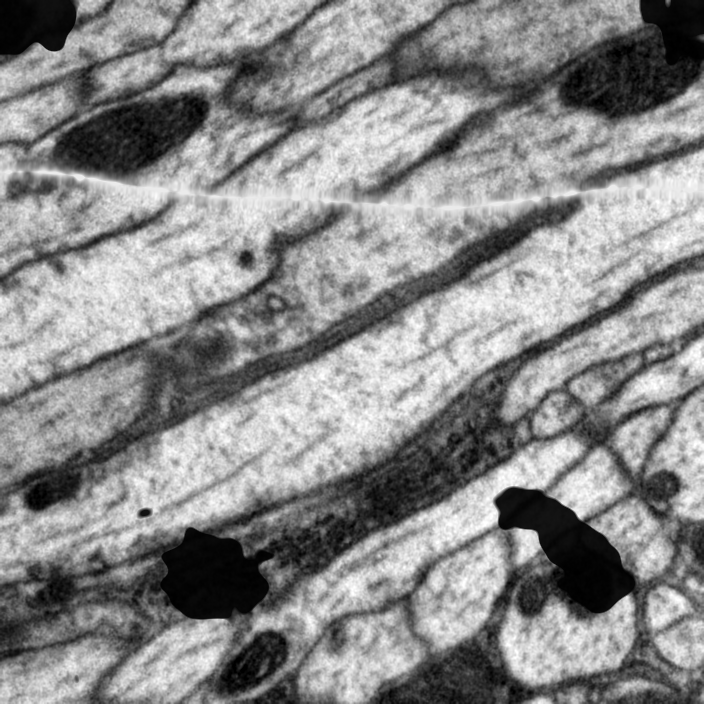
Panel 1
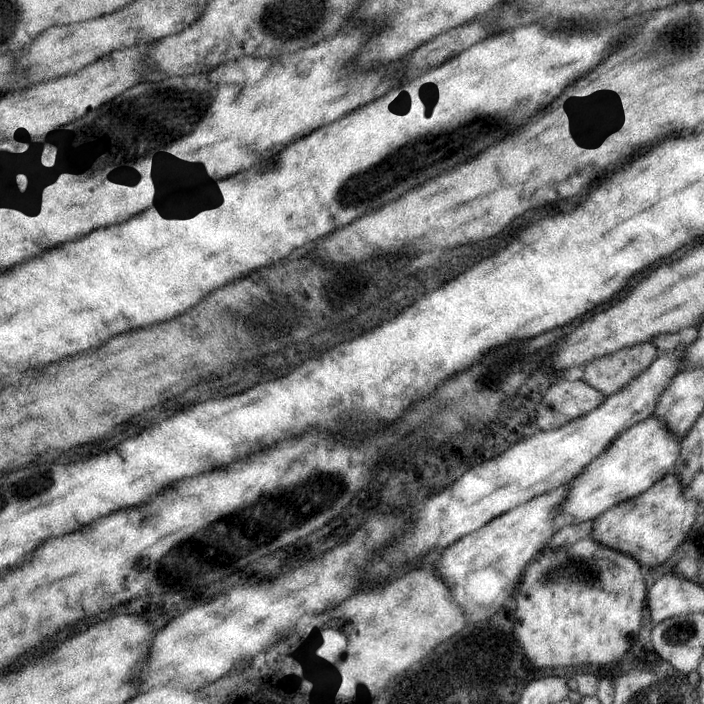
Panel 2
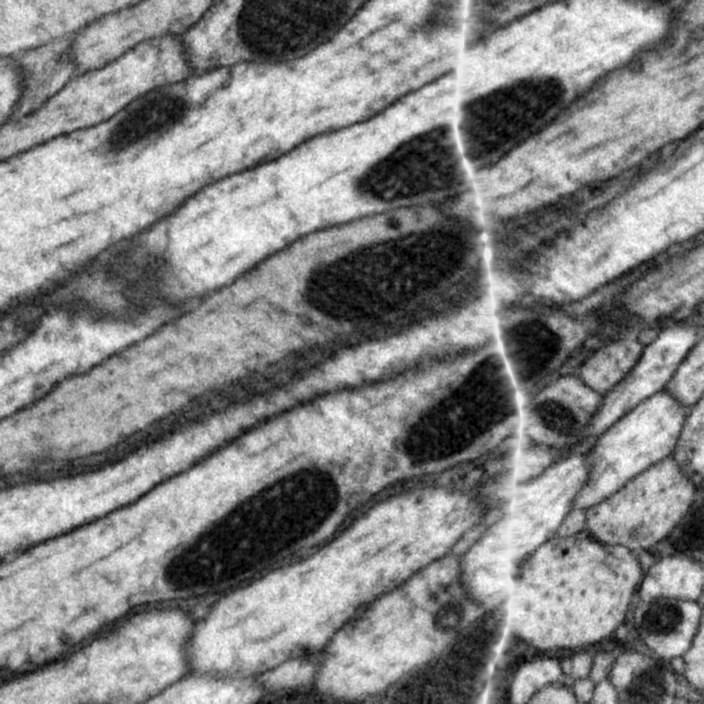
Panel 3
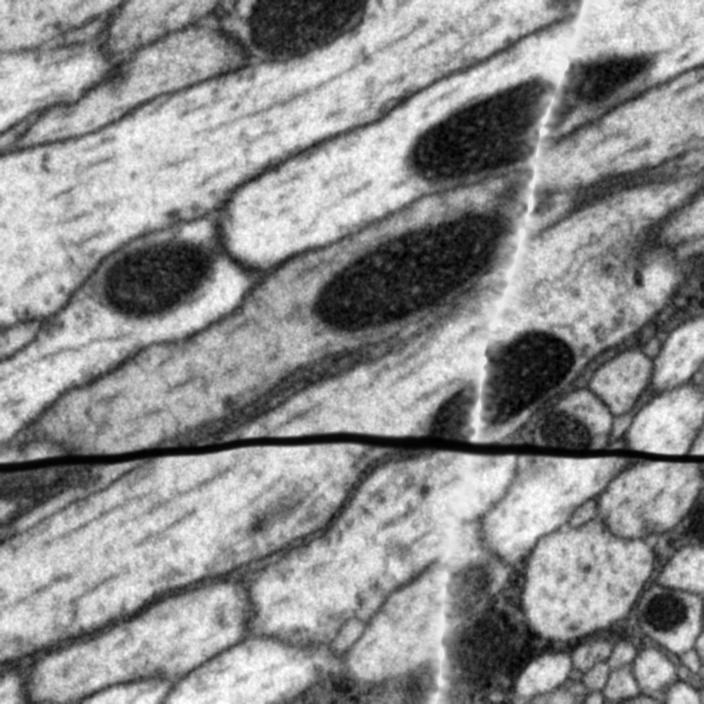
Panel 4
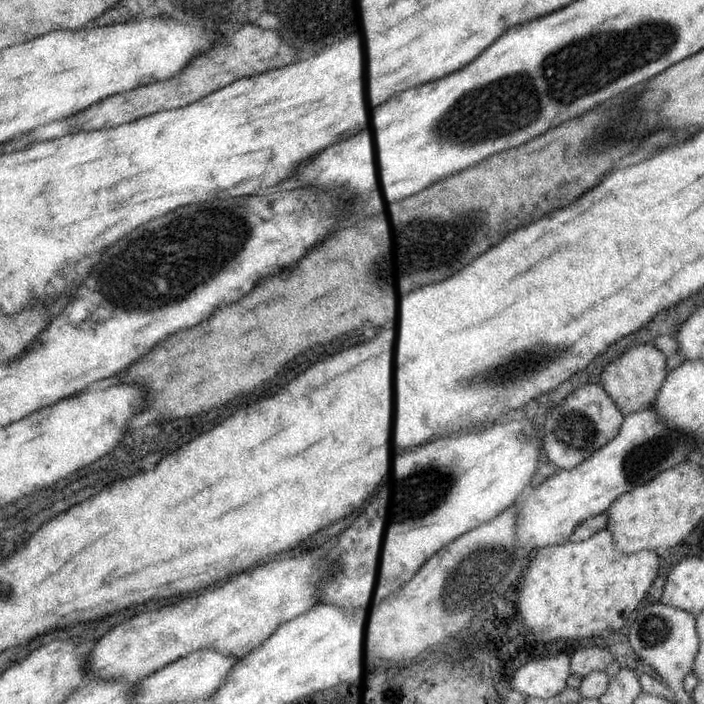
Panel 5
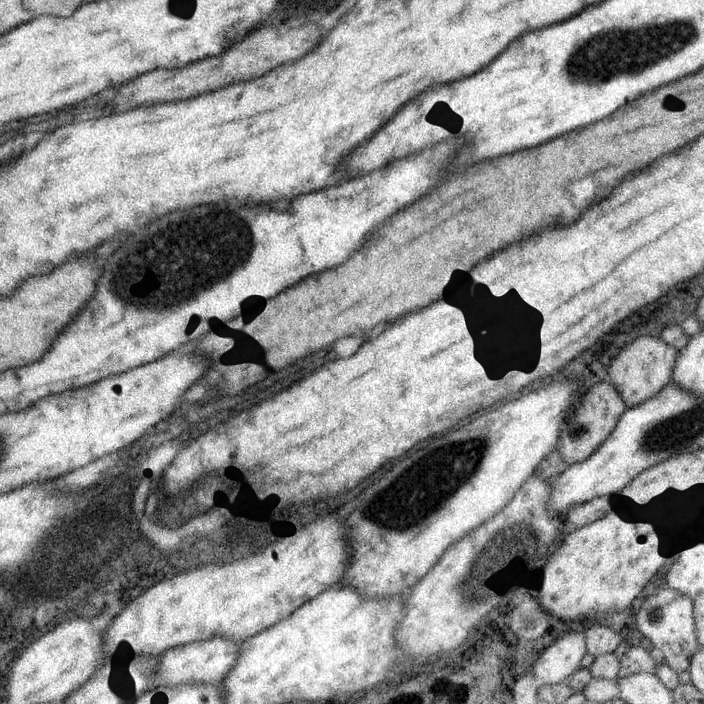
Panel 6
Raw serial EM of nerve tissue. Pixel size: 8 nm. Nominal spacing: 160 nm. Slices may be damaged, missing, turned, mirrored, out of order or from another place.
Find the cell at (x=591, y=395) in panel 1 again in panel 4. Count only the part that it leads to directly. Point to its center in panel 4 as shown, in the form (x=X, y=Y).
(x=619, y=382)

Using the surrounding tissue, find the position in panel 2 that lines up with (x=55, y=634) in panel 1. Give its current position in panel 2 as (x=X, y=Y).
(x=37, y=639)

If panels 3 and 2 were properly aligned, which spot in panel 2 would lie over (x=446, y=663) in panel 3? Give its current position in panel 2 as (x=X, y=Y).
(x=454, y=656)

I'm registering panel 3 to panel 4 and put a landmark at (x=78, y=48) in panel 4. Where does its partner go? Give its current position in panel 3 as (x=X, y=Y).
(x=89, y=44)

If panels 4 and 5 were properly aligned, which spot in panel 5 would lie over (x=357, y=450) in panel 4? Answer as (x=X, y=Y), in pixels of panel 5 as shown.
(x=379, y=456)

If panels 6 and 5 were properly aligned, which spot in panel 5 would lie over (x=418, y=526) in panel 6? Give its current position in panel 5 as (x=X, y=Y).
(x=415, y=522)

